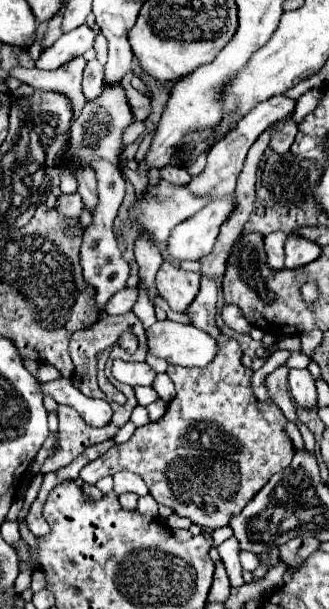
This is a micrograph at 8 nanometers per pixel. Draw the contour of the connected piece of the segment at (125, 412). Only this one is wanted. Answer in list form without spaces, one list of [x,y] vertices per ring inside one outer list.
[[[126,387],[126,397],[128,397],[126,405],[118,405],[118,403],[110,401],[110,405],[112,405],[112,409],[114,409],[114,415],[112,415],[112,421],[110,421],[108,425],[104,425],[104,427],[92,427],[92,425],[88,425],[70,405],[60,405],[60,407],[58,407],[58,419],[60,419],[60,429],[58,429],[60,451],[54,453],[50,459],[46,459],[46,463],[42,465],[40,473],[56,471],[56,469],[60,469],[60,467],[64,467],[64,465],[70,465],[80,453],[84,453],[86,447],[90,447],[90,445],[94,445],[94,443],[100,443],[100,441],[106,441],[106,439],[112,439],[112,437],[116,435],[116,431],[118,431],[124,423],[130,421],[130,413],[132,413],[132,409],[138,405],[132,387]]]

